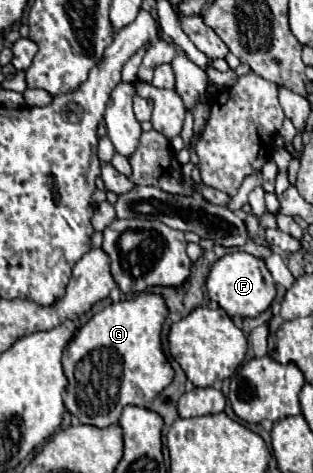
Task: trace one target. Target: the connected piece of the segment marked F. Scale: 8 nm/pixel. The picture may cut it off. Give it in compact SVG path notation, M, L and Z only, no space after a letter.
M242 251L224 255L222 259L218 259L210 269L206 287L208 287L210 301L218 303L230 317L242 317L242 319L258 317L270 307L272 299L276 297L276 285L264 261Z

